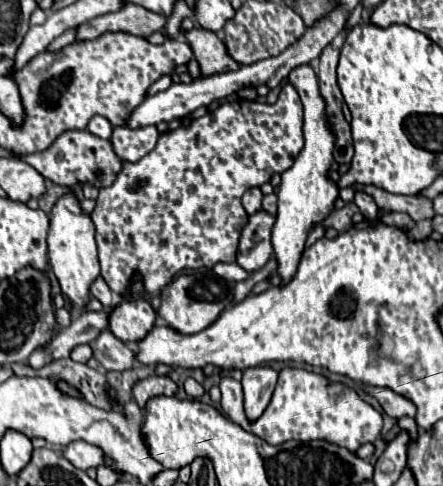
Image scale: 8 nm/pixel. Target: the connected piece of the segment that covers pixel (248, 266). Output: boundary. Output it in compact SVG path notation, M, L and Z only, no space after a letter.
M261 211L249 217L249 223L241 231L237 265L241 265L247 273L261 269L273 255L271 245L271 229L275 225L275 217Z

